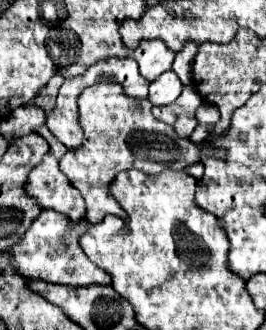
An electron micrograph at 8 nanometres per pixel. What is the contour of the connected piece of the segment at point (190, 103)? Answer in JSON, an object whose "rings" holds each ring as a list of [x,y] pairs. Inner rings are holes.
{"rings":[[[190,84],[190,86],[184,86],[184,90],[176,102],[172,102],[168,106],[154,106],[152,114],[162,122],[172,124],[176,128],[176,134],[180,134],[180,138],[190,138],[192,130],[196,128],[194,114],[200,104],[202,104],[200,94]]]}

